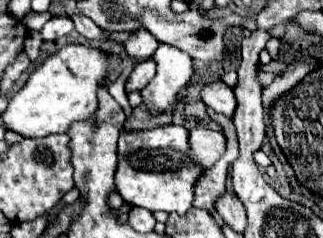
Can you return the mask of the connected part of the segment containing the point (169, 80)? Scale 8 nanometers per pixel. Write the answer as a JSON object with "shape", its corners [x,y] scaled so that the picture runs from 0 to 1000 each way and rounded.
{"shape":[[[492,189],[474,256],[486,265],[486,315],[449,374],[437,374],[437,441],[467,483],[498,483],[536,450],[548,391],[585,349],[585,324],[598,315],[598,248],[529,189]]]}

